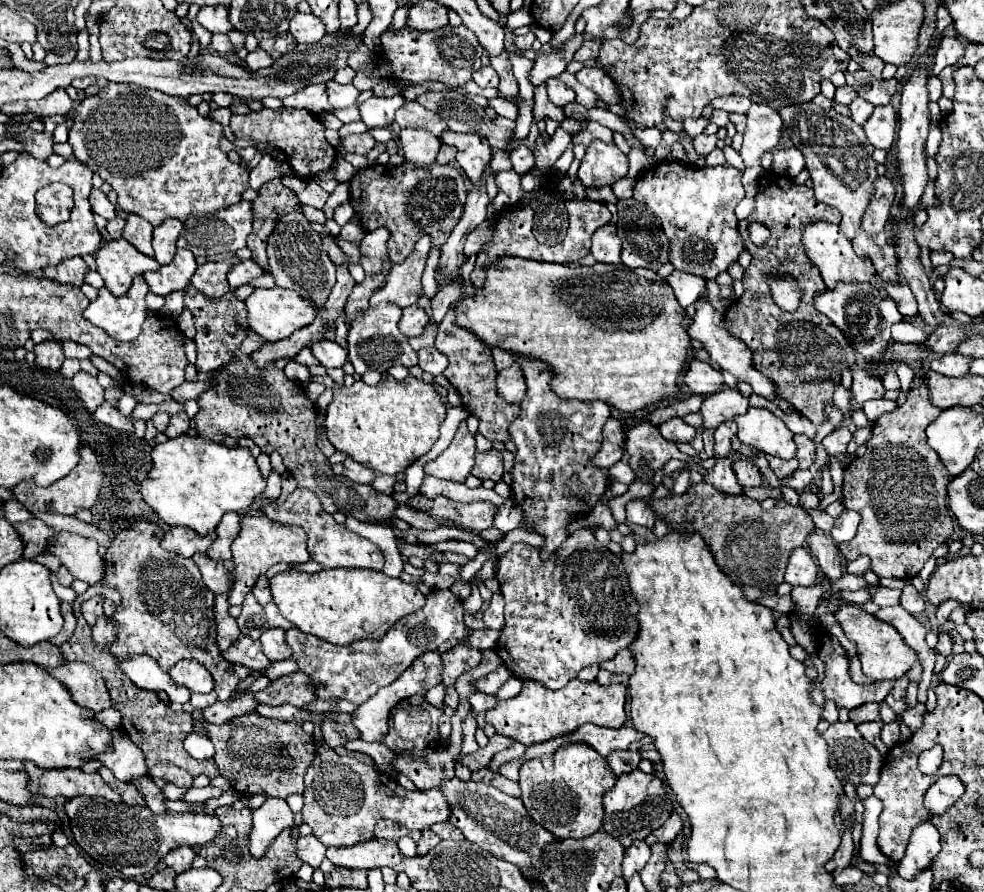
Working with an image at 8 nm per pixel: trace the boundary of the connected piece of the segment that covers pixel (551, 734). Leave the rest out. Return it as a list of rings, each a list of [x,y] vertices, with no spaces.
[[[523,681],[523,689],[517,697],[499,701],[499,705],[487,711],[485,721],[495,727],[497,733],[505,737],[513,737],[523,745],[545,743],[555,737],[569,735],[577,731],[585,723],[601,725],[601,727],[621,727],[627,721],[625,715],[625,685],[609,685],[603,687],[597,681],[569,681],[563,689],[547,689],[537,681]]]

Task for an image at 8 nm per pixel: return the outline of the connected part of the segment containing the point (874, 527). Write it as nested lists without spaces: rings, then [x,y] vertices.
[[[923,381],[915,383],[913,391],[909,393],[907,401],[899,405],[891,413],[883,413],[873,423],[873,435],[867,441],[867,451],[863,457],[853,459],[845,467],[845,481],[843,481],[843,505],[853,509],[861,515],[861,523],[857,529],[855,539],[847,543],[839,543],[839,551],[845,561],[853,561],[859,555],[869,555],[871,571],[879,577],[897,577],[897,579],[911,579],[921,569],[923,563],[931,557],[937,545],[949,545],[955,535],[953,517],[947,509],[947,485],[951,481],[949,471],[941,465],[937,453],[929,447],[925,429],[931,421],[939,417],[941,409],[931,403],[929,389]]]

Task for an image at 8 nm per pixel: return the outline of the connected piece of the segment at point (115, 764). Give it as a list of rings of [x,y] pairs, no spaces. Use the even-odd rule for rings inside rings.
[[[123,729],[113,731],[113,753],[103,753],[95,759],[109,767],[113,775],[121,781],[139,779],[149,773],[143,753],[137,747],[133,747],[133,741],[129,741],[129,735]]]

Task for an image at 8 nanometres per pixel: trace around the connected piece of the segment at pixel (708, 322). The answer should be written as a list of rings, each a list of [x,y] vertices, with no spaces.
[[[707,291],[701,295],[701,299],[699,299],[695,305],[697,305],[697,313],[695,313],[695,317],[693,317],[693,325],[689,327],[689,335],[691,335],[693,339],[699,339],[699,341],[703,343],[703,347],[705,347],[705,351],[709,353],[711,361],[717,363],[723,371],[727,371],[727,373],[731,373],[733,377],[737,377],[739,381],[749,383],[749,385],[753,387],[753,393],[757,393],[757,395],[765,397],[767,401],[775,403],[785,415],[791,415],[791,413],[795,411],[795,409],[791,407],[791,403],[789,403],[787,399],[783,399],[783,397],[777,393],[777,385],[775,385],[773,381],[769,381],[761,371],[757,371],[757,369],[753,367],[753,355],[751,355],[749,347],[747,347],[741,339],[733,337],[733,335],[725,329],[725,325],[723,325],[723,315],[717,313],[717,311],[711,307],[711,303],[709,303],[709,299],[707,299]]]

